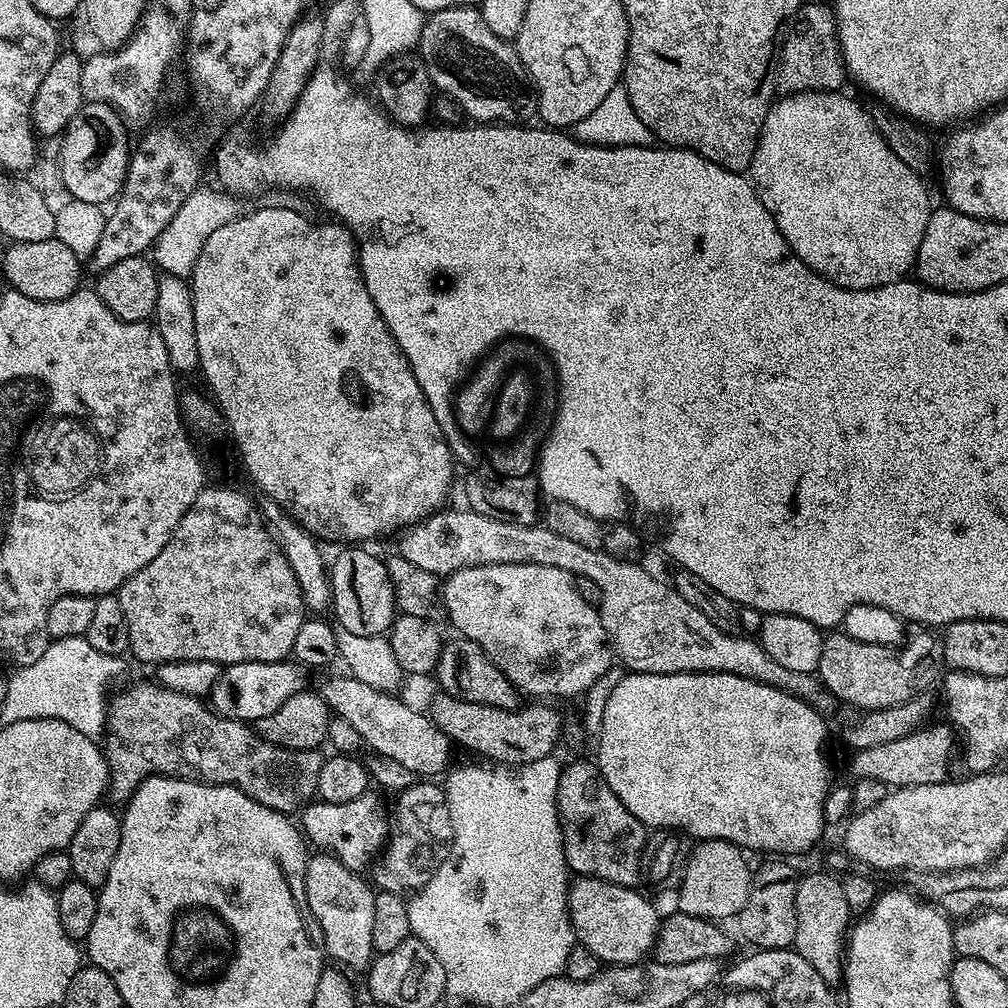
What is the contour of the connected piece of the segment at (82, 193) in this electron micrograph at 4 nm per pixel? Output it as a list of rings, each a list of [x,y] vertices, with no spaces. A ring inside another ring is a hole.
[[[88,102],[59,137],[60,180],[71,199],[104,206],[107,200],[112,202],[119,197],[130,159],[128,132],[123,122],[121,113],[107,103]]]

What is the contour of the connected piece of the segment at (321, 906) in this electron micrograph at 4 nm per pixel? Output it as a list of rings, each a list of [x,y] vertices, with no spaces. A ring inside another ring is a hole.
[[[312,854],[308,857],[306,898],[312,911],[311,919],[318,926],[322,926],[322,938],[327,959],[329,961],[337,960],[337,962],[332,962],[349,973],[367,973],[374,959],[372,939],[374,938],[376,892],[373,885],[367,879],[364,881],[364,878],[361,873],[349,870],[334,855]]]

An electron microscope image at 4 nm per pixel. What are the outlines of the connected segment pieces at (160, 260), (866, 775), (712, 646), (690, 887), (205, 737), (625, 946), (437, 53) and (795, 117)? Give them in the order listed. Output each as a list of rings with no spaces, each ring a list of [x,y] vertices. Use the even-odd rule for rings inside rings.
[[[195,188],[190,198],[182,202],[182,210],[174,214],[170,226],[162,230],[154,245],[154,263],[161,273],[183,278],[191,277],[192,267],[198,262],[198,254],[202,254],[202,246],[206,246],[206,238],[210,238],[214,230],[219,230],[224,223],[237,215],[238,209],[232,201],[235,199],[229,193],[213,188]]]
[[[944,720],[933,728],[928,727],[915,729],[912,734],[894,742],[857,749],[852,754],[849,772],[860,780],[876,780],[890,788],[947,783],[951,779],[952,748],[958,738],[955,727]]]
[[[464,506],[457,512],[448,511],[438,511],[403,529],[399,533],[398,555],[437,578],[447,578],[463,568],[483,564],[541,564],[560,568],[576,578],[585,576],[594,587],[600,588],[600,621],[615,659],[628,672],[725,672],[790,692],[820,710],[830,701],[829,693],[813,673],[786,670],[786,666],[774,662],[774,658],[762,650],[759,639],[751,635],[718,630],[718,626],[690,606],[671,583],[664,581],[663,584],[658,577],[639,568],[639,563],[619,560],[601,549],[582,546],[539,523],[498,522]]]
[[[729,840],[699,841],[688,854],[688,865],[678,889],[678,895],[680,895],[679,911],[713,922],[731,921],[735,918],[742,910],[742,906],[746,906],[746,898],[750,894],[750,886],[752,885],[753,869],[748,868],[748,860],[744,856],[747,855],[741,848]]]
[[[155,682],[132,684],[125,692],[111,697],[107,705],[107,725],[102,733],[102,751],[108,763],[107,799],[127,802],[148,777],[174,776],[205,784],[228,784],[254,798],[254,802],[285,814],[299,813],[316,796],[316,779],[322,763],[319,751],[280,748],[265,740],[245,721],[231,720],[213,712],[201,697],[178,694],[178,690],[164,688]]]
[[[589,876],[577,877],[569,885],[569,923],[579,945],[598,957],[601,963],[610,966],[637,964],[653,951],[662,918],[639,892]]]
[[[479,7],[447,8],[425,19],[418,54],[423,58],[433,85],[454,98],[473,121],[484,126],[524,126],[538,112],[534,85],[509,41],[498,38],[486,26]]]
[[[837,90],[781,95],[769,107],[767,114],[764,115],[764,121],[760,123],[760,134],[756,137],[756,149],[752,155],[750,179],[762,193],[762,199],[768,205],[768,211],[771,212],[782,238],[806,267],[815,270],[819,276],[833,280],[840,288],[866,290],[886,286],[895,280],[903,280],[915,269],[918,246],[922,246],[922,234],[926,234],[928,218],[932,215],[934,208],[933,205],[928,205],[928,192],[920,181],[923,180],[921,173],[910,170],[910,166],[906,166],[906,162],[902,162],[902,158],[894,154],[888,141],[882,138],[882,134],[876,128],[873,117],[867,116],[862,105],[843,94],[843,91]]]

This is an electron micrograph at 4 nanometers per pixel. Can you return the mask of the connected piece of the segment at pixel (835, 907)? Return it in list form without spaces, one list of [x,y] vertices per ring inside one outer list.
[[[831,871],[812,872],[799,877],[800,885],[796,895],[798,930],[796,931],[795,951],[806,958],[818,974],[831,986],[841,983],[846,951],[846,933],[850,928],[850,909],[843,893],[841,881]]]

